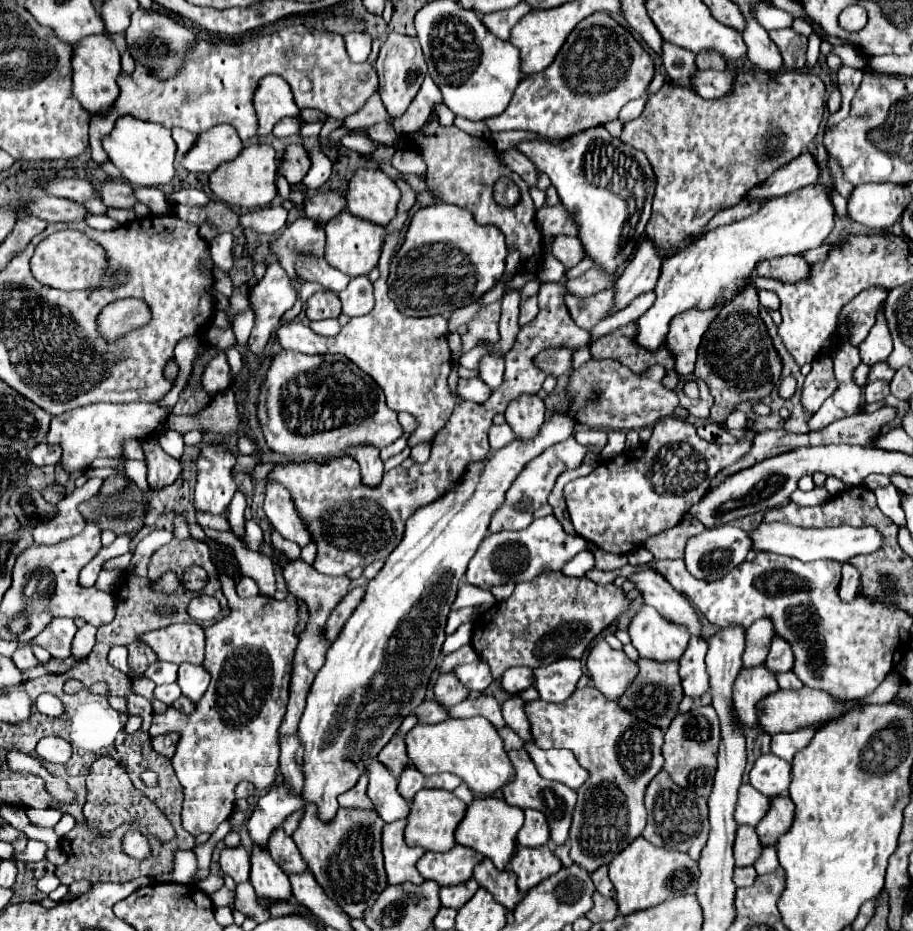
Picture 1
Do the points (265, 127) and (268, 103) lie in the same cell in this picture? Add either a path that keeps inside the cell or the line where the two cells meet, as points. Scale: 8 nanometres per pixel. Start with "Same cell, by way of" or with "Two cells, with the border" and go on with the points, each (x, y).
Same cell, by way of (264, 115)

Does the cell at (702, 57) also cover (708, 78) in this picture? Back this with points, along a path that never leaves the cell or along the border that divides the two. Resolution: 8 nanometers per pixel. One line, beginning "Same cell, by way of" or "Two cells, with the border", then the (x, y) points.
Two cells, with the border (698, 69), (701, 69), (702, 71), (703, 69), (716, 69), (717, 71), (726, 71), (729, 69)

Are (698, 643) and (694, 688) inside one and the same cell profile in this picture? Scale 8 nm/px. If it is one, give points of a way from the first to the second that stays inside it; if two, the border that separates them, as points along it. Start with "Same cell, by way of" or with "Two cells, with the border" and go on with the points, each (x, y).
Same cell, by way of (698, 666)

